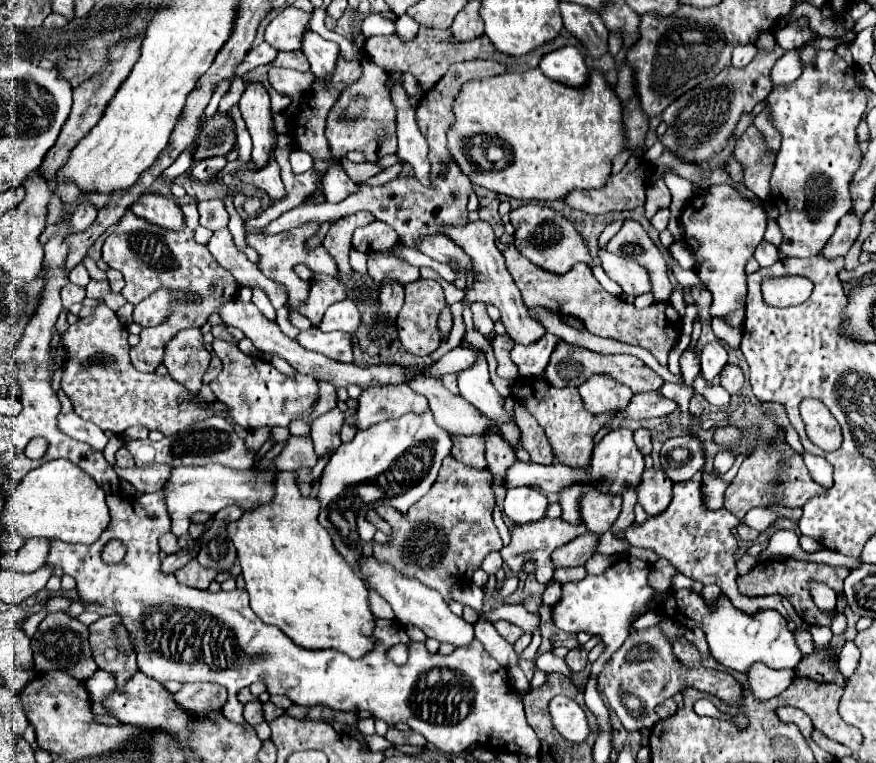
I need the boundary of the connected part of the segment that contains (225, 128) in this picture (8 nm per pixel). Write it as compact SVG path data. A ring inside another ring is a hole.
M214 114L202 132L198 134L198 146L194 152L194 160L204 160L210 156L224 156L236 144L234 136L234 122L228 114Z

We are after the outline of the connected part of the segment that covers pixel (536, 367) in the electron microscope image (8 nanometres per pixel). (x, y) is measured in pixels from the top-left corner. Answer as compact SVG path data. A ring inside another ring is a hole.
M546 332L540 340L536 340L536 344L516 344L510 358L518 366L520 376L540 376L558 340L558 336Z

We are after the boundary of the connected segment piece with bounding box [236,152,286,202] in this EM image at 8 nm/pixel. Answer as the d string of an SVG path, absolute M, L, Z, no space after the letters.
M271 152L271 158L268 166L264 170L244 170L244 168L238 168L236 170L236 178L244 184L254 184L254 186L260 186L268 192L268 196L272 198L272 202L280 200L286 192L284 192L284 184L280 180L280 166L276 163L273 153Z

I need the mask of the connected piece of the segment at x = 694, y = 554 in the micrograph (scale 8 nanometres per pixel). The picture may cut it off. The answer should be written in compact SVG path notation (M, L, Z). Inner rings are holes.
M696 472L696 476L692 476L692 480L674 484L674 496L672 502L668 504L668 508L664 512L660 512L658 516L650 516L644 524L632 524L626 530L626 540L632 546L638 548L648 548L652 552L656 552L658 556L666 558L668 562L672 562L684 576L702 582L702 584L716 584L722 594L726 594L730 598L730 602L742 610L742 612L758 612L758 610L778 610L786 620L794 620L796 628L804 628L804 622L800 620L800 616L796 614L796 610L792 608L792 604L778 594L772 594L768 598L750 598L738 592L736 586L736 560L734 560L734 552L738 550L738 540L734 536L734 528L738 526L738 518L734 514L730 514L726 508L718 510L718 512L710 512L704 504L704 496L702 496L702 472Z

